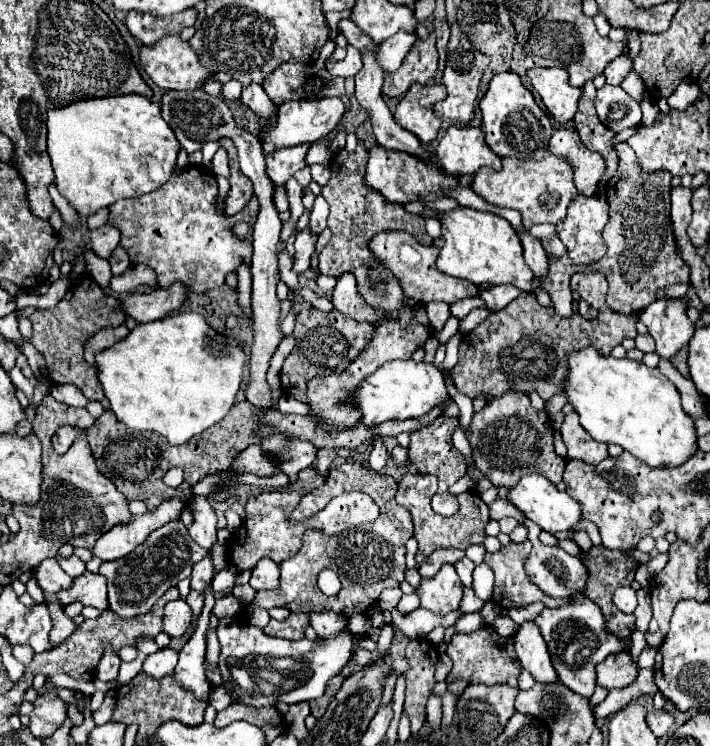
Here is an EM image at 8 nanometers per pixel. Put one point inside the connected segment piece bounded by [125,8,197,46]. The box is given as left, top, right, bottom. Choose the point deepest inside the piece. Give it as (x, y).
(147, 29)

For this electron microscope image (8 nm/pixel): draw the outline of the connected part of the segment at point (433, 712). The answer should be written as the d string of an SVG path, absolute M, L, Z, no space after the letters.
M429 696L427 722L429 722L431 728L437 728L441 724L441 700L437 696Z

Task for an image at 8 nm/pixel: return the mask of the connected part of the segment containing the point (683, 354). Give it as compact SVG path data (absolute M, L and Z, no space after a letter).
M687 348L679 350L679 354L675 354L675 356L671 358L671 364L673 364L685 378L689 378L689 368L687 368Z

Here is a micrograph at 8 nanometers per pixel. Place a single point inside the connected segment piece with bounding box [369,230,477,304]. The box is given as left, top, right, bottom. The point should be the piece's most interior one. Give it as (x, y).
(414, 265)

